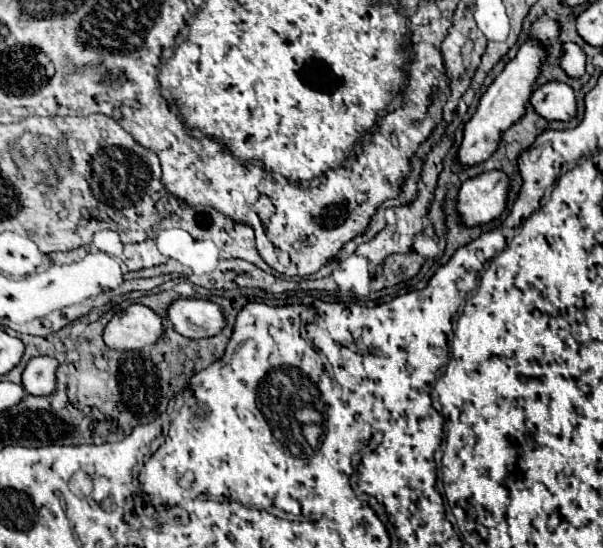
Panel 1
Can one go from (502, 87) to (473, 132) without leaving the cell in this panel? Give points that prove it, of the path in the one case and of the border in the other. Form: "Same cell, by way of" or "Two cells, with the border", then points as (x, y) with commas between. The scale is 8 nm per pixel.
Same cell, by way of (494, 118)

